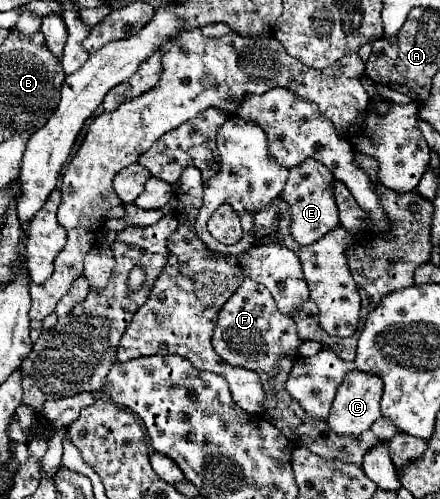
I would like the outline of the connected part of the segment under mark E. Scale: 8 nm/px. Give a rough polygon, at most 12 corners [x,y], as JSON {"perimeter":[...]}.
{"perimeter":[[313,158],[291,168],[281,196],[303,246],[341,226],[335,176]]}

